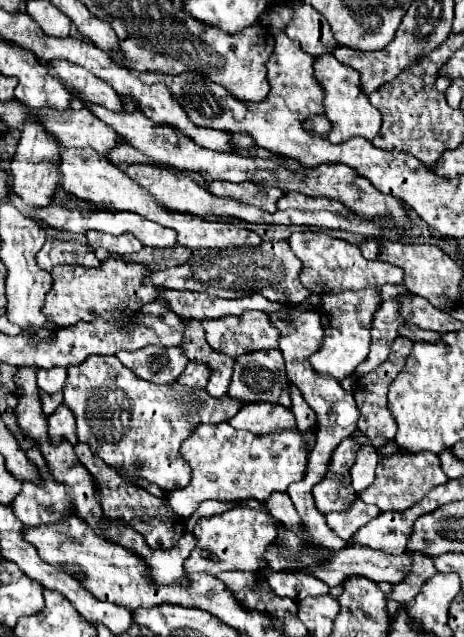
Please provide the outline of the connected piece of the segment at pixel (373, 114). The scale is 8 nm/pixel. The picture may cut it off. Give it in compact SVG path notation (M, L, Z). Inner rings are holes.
M331 53L317 59L313 67L315 67L315 79L325 93L325 99L323 99L325 115L331 119L329 141L336 145L349 141L351 137L363 137L363 139L371 141L379 133L382 117L379 115L379 111L369 103L369 99L365 95L361 95L357 71L353 71L349 65L339 63ZM339 125L343 129L340 129Z

